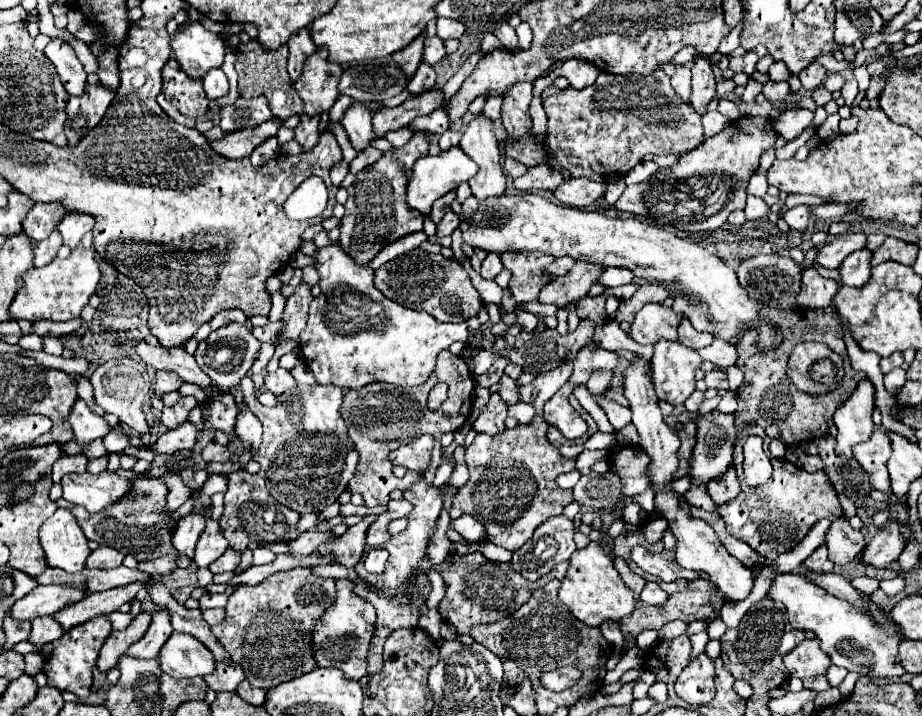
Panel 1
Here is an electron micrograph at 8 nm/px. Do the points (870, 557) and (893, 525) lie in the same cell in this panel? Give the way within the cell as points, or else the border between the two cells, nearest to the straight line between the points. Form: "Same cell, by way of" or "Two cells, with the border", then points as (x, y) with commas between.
Same cell, by way of (877, 541)

